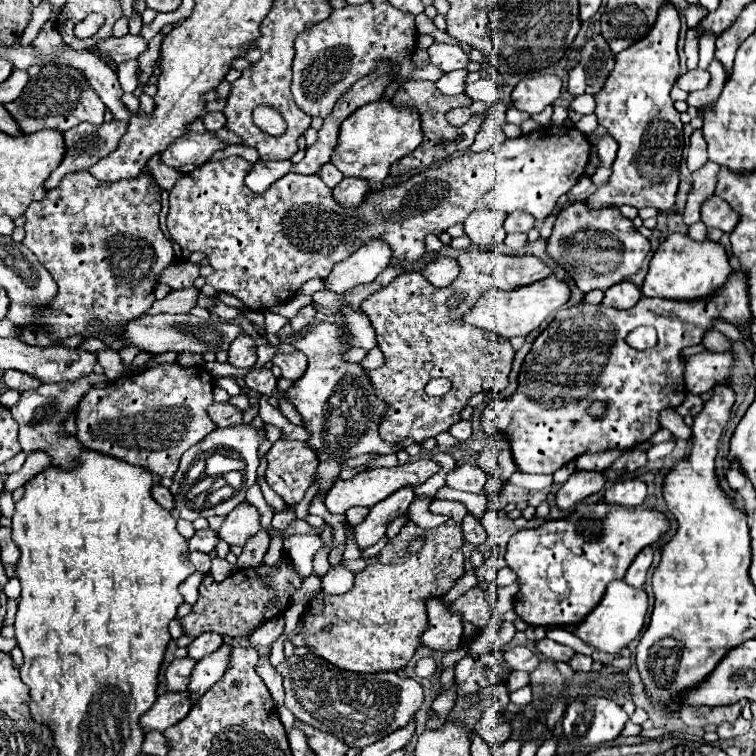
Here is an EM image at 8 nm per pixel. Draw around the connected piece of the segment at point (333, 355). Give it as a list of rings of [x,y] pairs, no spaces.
[[[325,321],[313,325],[305,335],[295,337],[291,345],[295,345],[299,351],[303,351],[309,357],[309,367],[305,375],[299,381],[295,381],[285,393],[285,399],[297,409],[297,413],[303,419],[303,427],[309,431],[307,445],[317,453],[319,459],[317,475],[313,479],[317,485],[317,493],[311,501],[309,513],[321,515],[335,529],[333,543],[321,547],[313,560],[313,572],[320,577],[324,577],[330,569],[328,562],[330,551],[345,541],[345,531],[341,525],[343,517],[331,515],[325,507],[325,495],[339,477],[343,463],[363,453],[395,453],[395,445],[379,437],[379,423],[385,417],[389,405],[383,399],[379,399],[367,371],[359,363],[349,363],[343,359],[343,355],[347,353],[343,335],[345,333],[341,325]]]

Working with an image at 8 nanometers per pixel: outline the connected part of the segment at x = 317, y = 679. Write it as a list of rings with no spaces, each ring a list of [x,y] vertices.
[[[313,653],[299,657],[299,661],[283,661],[276,670],[283,675],[285,707],[295,719],[337,735],[349,747],[363,749],[383,739],[383,735],[389,735],[413,719],[423,703],[423,689],[415,679],[387,671],[367,675],[345,671]]]

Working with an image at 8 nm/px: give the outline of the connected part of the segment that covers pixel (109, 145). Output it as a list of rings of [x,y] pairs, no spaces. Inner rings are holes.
[[[115,119],[111,123],[103,123],[99,127],[95,127],[91,123],[81,123],[79,127],[65,131],[63,133],[65,157],[59,163],[59,167],[51,173],[51,177],[47,179],[45,189],[47,191],[55,189],[65,175],[89,169],[99,159],[113,153],[125,131],[127,131],[127,125],[119,123]]]

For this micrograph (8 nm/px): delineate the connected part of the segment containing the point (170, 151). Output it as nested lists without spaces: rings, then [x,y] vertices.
[[[189,133],[175,139],[163,153],[161,163],[167,167],[183,167],[183,165],[203,165],[217,149],[223,149],[225,143],[219,141],[213,133]]]

